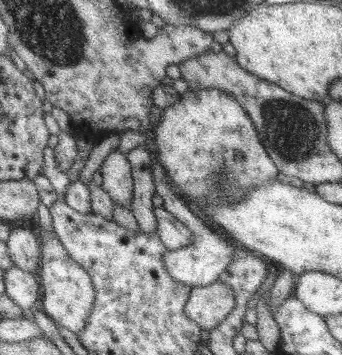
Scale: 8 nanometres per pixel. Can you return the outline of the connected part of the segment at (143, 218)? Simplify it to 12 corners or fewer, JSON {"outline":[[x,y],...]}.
{"outline":[[146,146],[126,153],[132,168],[129,209],[145,233],[155,233],[152,154]]}

